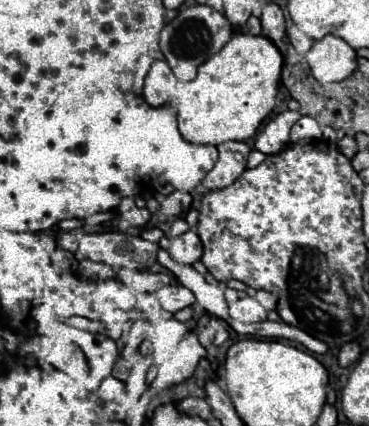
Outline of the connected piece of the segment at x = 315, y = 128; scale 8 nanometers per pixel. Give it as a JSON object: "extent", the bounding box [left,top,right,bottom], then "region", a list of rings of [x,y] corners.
{"extent":[292,116,322,142],"region":[[[302,116],[292,126],[292,142],[312,142],[320,138],[322,138],[322,130],[312,116]]]}

